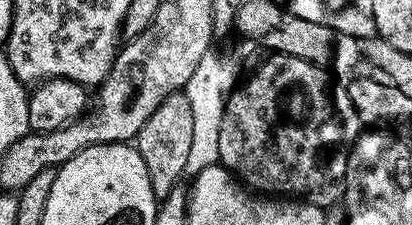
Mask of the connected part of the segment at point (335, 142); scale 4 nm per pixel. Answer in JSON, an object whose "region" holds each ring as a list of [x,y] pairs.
{"region":[[[270,52],[265,57],[250,75],[246,74],[234,86],[226,99],[218,161],[255,192],[266,196],[289,196],[323,208],[333,207],[330,205],[343,197],[350,149],[364,123],[358,119],[346,90],[340,88],[321,66],[287,54]]]}

